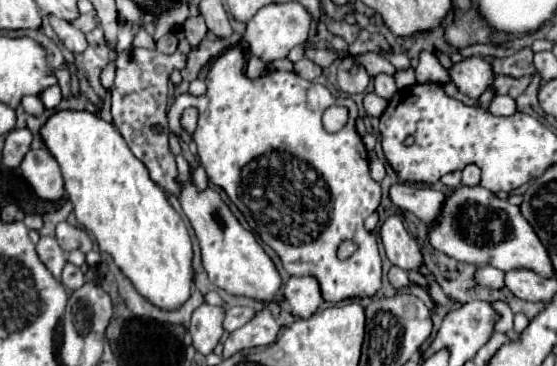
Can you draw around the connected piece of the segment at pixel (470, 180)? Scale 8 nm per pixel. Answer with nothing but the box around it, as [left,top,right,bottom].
[463,166,481,186]

